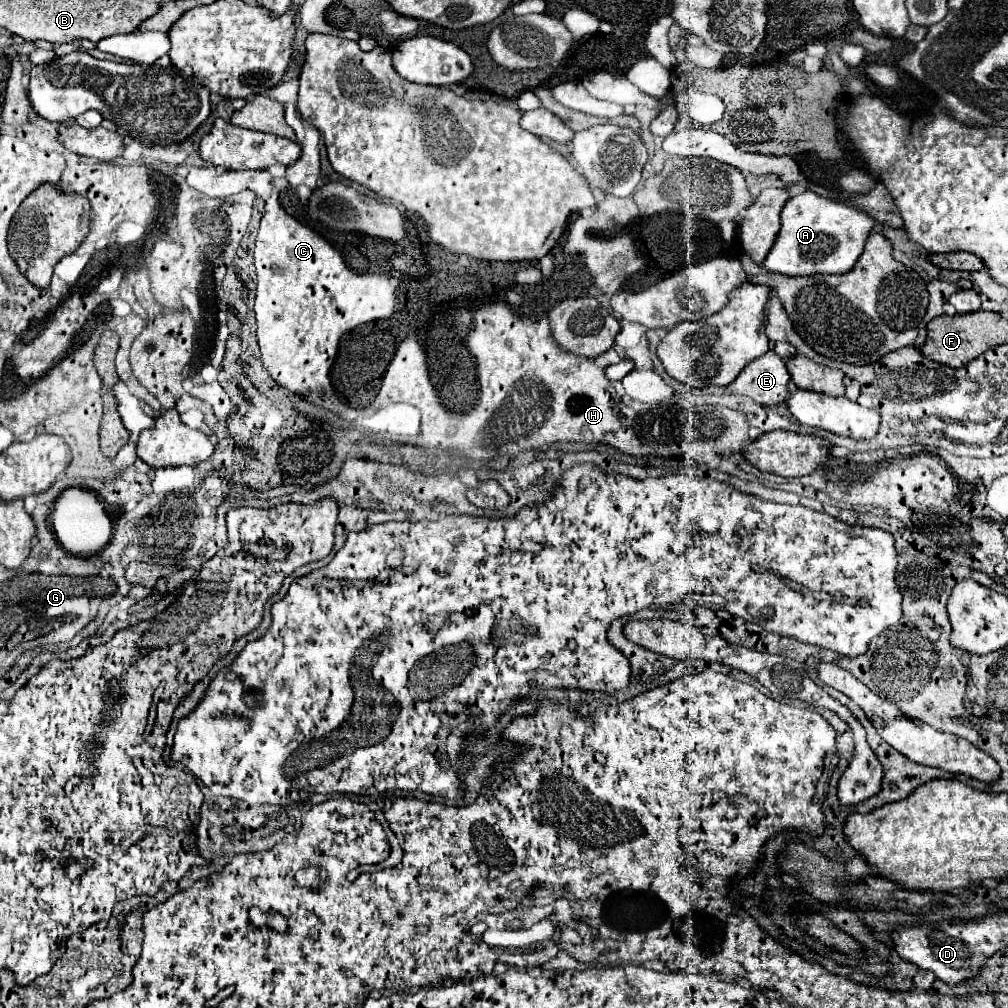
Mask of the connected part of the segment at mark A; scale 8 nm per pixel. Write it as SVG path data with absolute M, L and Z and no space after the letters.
M802 192L790 198L782 210L782 228L776 236L764 268L784 276L812 276L812 274L844 274L850 272L864 250L864 242L874 226L868 214L844 206L840 200L830 200L814 192Z

